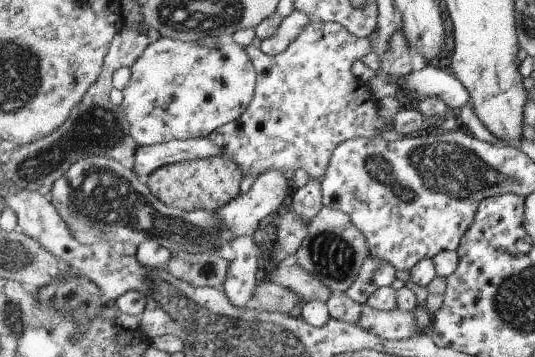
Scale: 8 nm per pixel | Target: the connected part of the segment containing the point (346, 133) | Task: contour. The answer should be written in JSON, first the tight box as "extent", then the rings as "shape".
{"extent":[208,18,389,181],"shape":[[[311,18],[309,24],[303,28],[303,32],[280,54],[265,57],[260,49],[256,49],[253,45],[247,46],[246,52],[250,53],[254,68],[257,70],[254,99],[238,120],[233,120],[214,131],[208,137],[209,140],[223,150],[226,158],[239,164],[239,168],[243,168],[247,176],[255,176],[255,179],[263,175],[263,172],[271,170],[284,173],[303,168],[310,174],[310,178],[323,181],[334,152],[343,140],[361,136],[372,138],[389,129],[387,122],[379,116],[377,102],[373,102],[373,98],[359,102],[353,96],[359,90],[359,80],[353,76],[351,66],[355,60],[369,54],[370,48],[369,38],[354,36],[337,22],[321,21],[316,18]]]}

